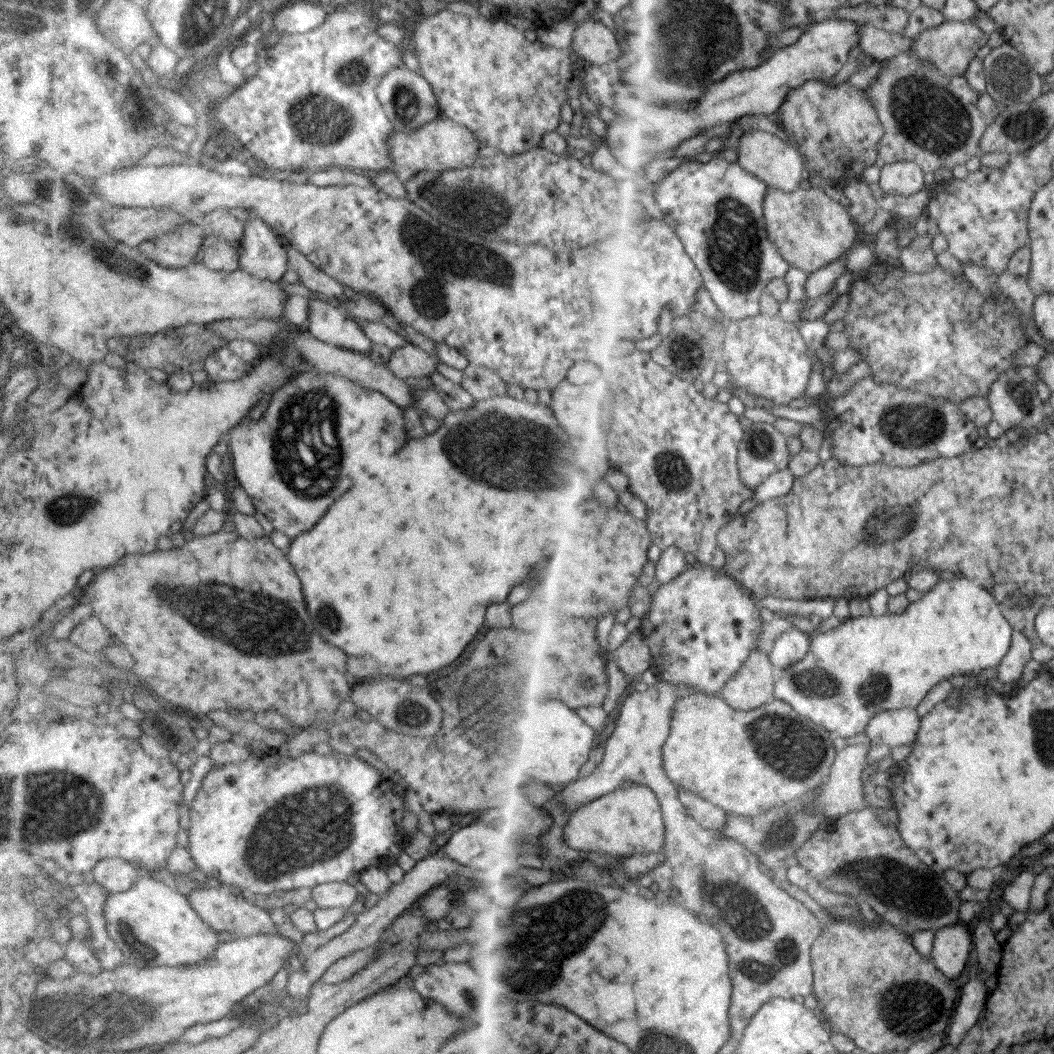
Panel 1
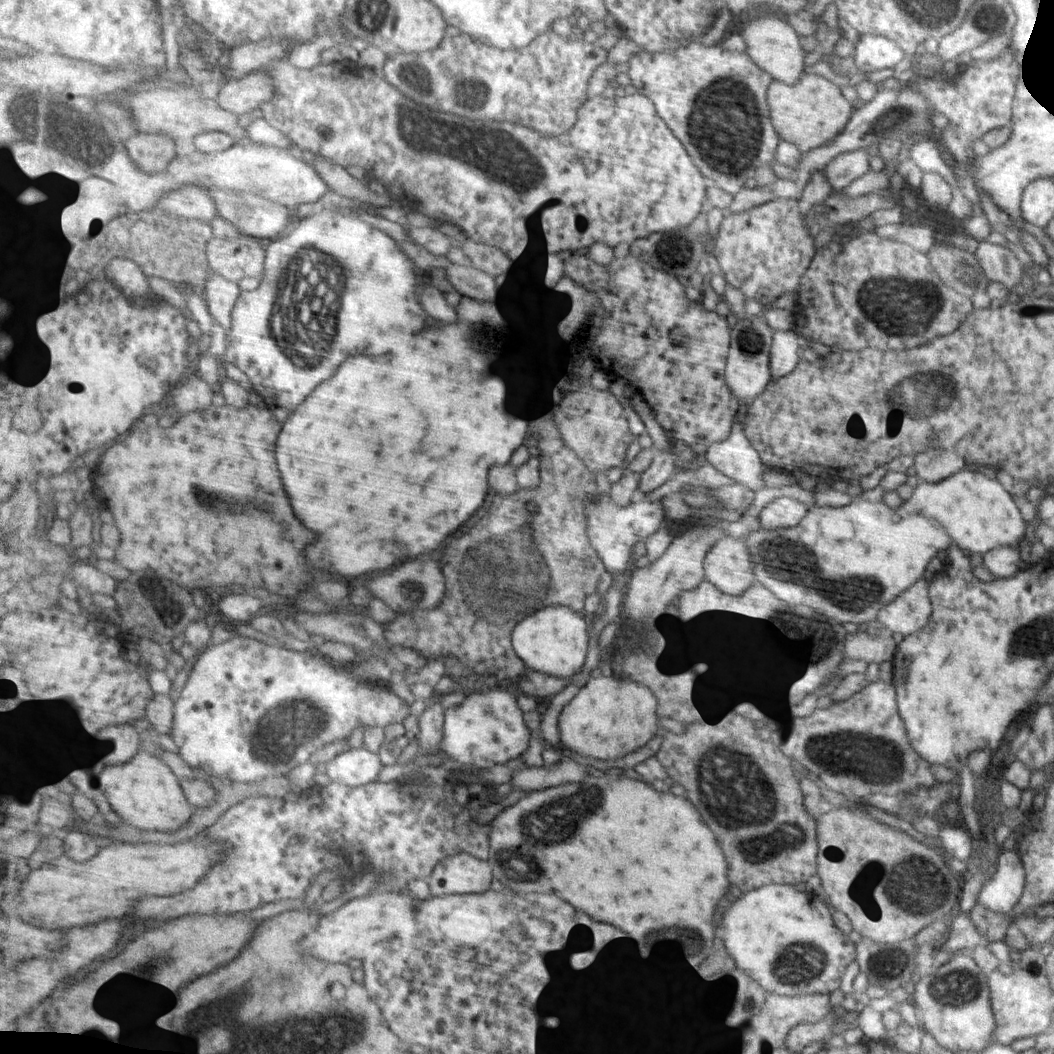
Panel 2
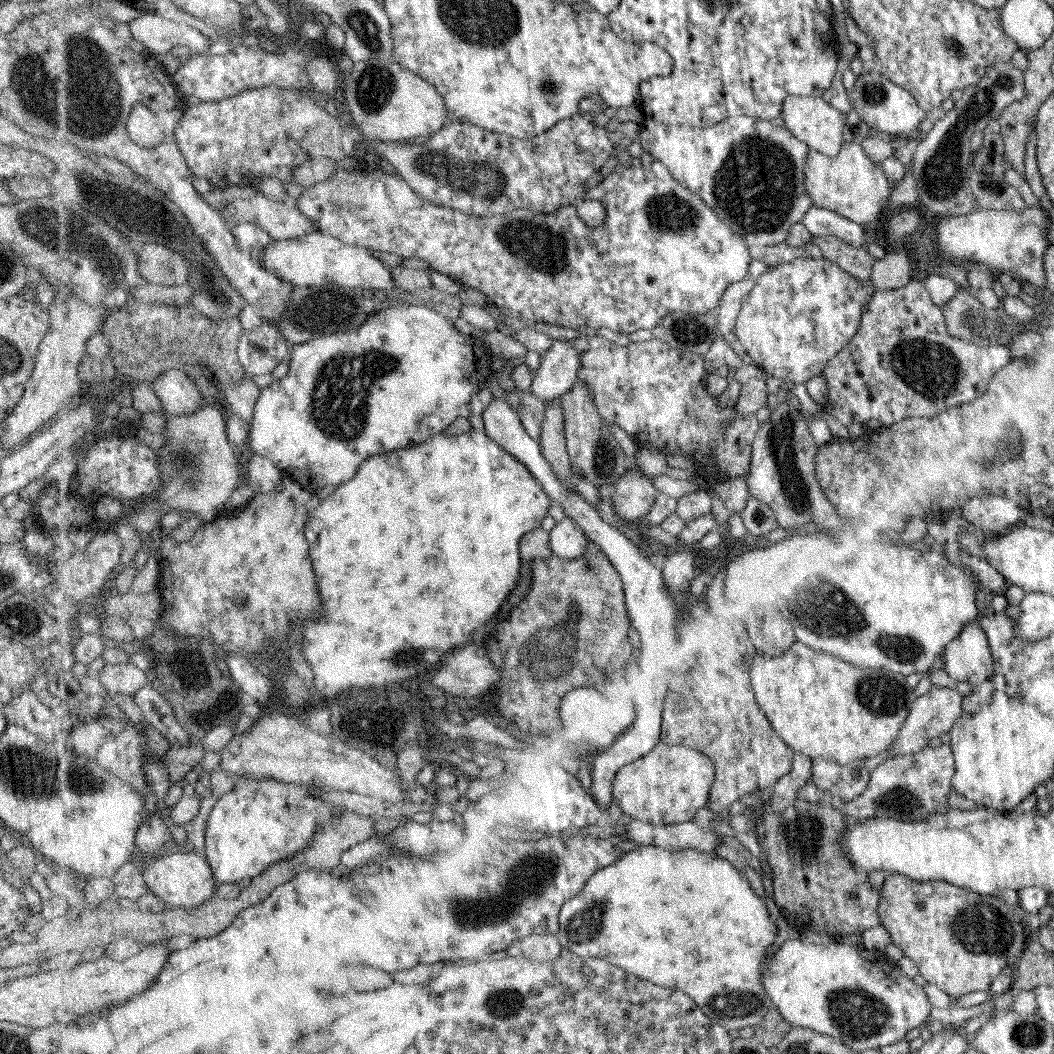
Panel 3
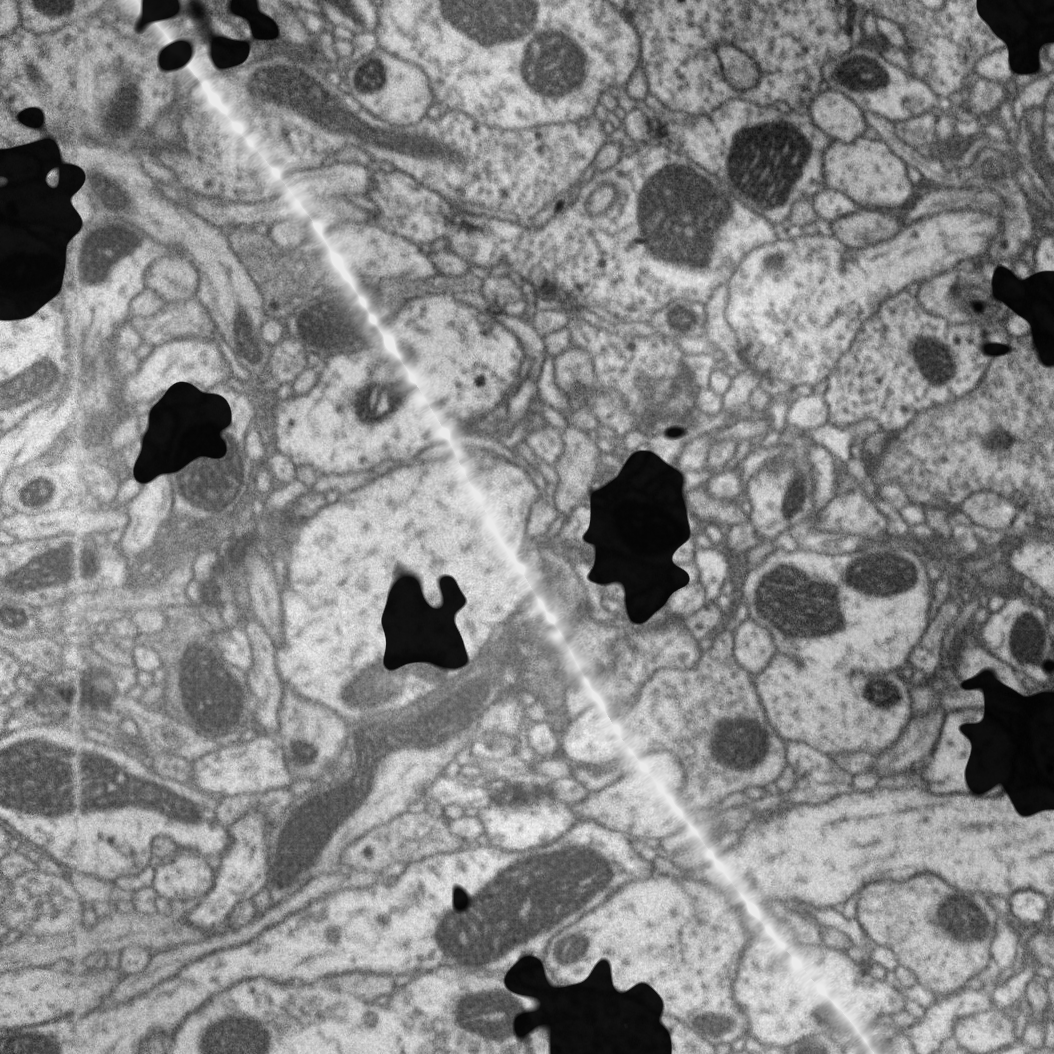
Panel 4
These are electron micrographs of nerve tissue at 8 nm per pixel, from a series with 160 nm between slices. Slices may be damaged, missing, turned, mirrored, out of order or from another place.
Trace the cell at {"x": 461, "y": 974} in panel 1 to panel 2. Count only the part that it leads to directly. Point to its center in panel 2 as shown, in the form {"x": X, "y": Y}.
{"x": 460, "y": 873}

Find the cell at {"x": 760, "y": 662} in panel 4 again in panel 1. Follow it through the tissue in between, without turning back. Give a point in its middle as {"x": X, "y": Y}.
{"x": 753, "y": 686}

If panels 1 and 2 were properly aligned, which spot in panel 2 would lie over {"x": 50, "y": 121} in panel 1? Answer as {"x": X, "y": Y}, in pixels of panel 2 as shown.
{"x": 34, "y": 6}

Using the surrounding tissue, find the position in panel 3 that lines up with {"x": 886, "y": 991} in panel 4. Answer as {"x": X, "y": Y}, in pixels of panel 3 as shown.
{"x": 900, "y": 993}

